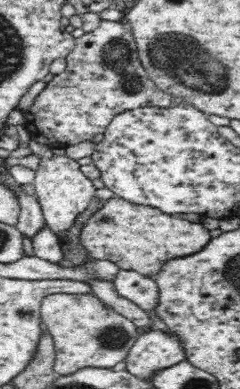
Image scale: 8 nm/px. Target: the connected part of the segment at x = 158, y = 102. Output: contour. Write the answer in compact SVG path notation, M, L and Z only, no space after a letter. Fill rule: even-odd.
M101 21L97 29L84 33L76 41L75 48L65 58L67 67L47 83L35 98L29 110L24 111L25 128L32 139L50 148L68 148L80 142L91 141L96 134L102 134L110 121L130 109L148 107L168 108L182 104L182 100L160 90L148 76L137 55L137 45L130 27L126 23Z

